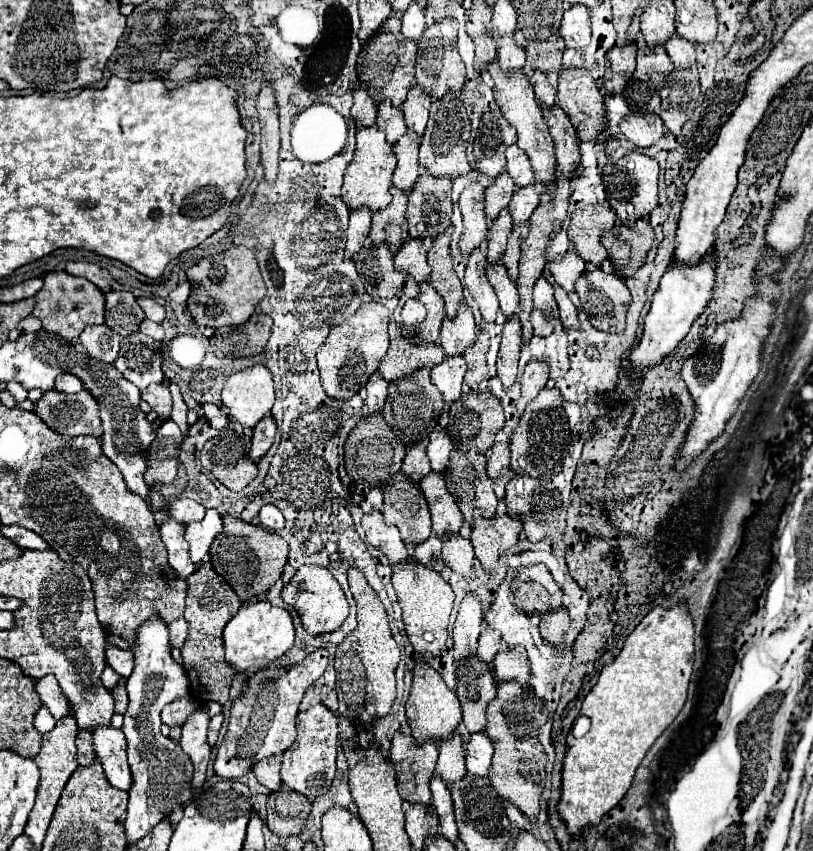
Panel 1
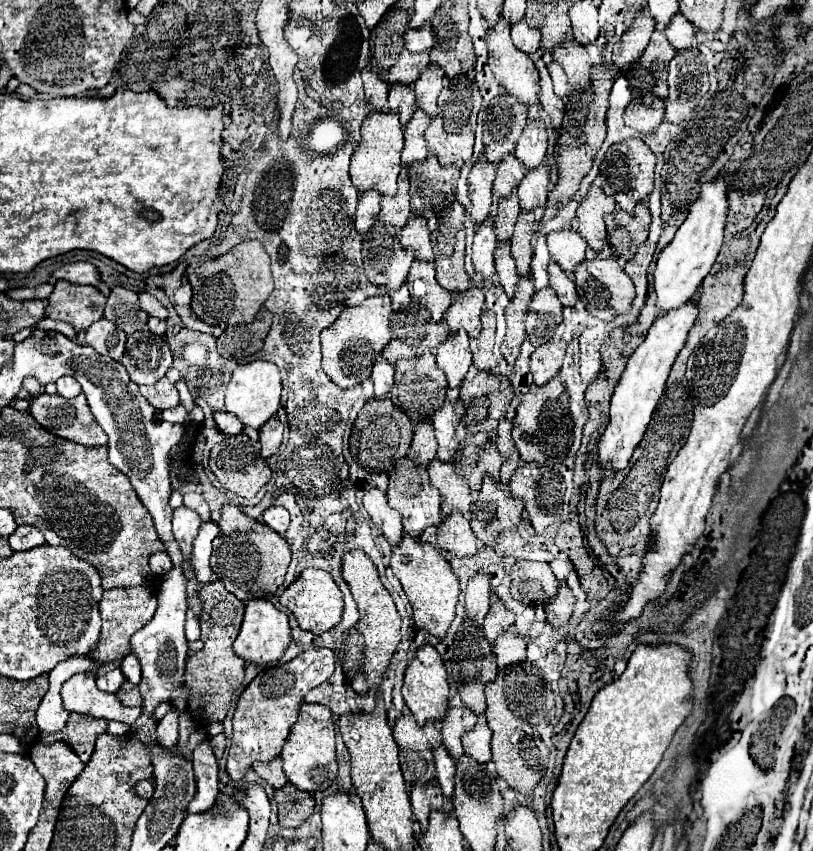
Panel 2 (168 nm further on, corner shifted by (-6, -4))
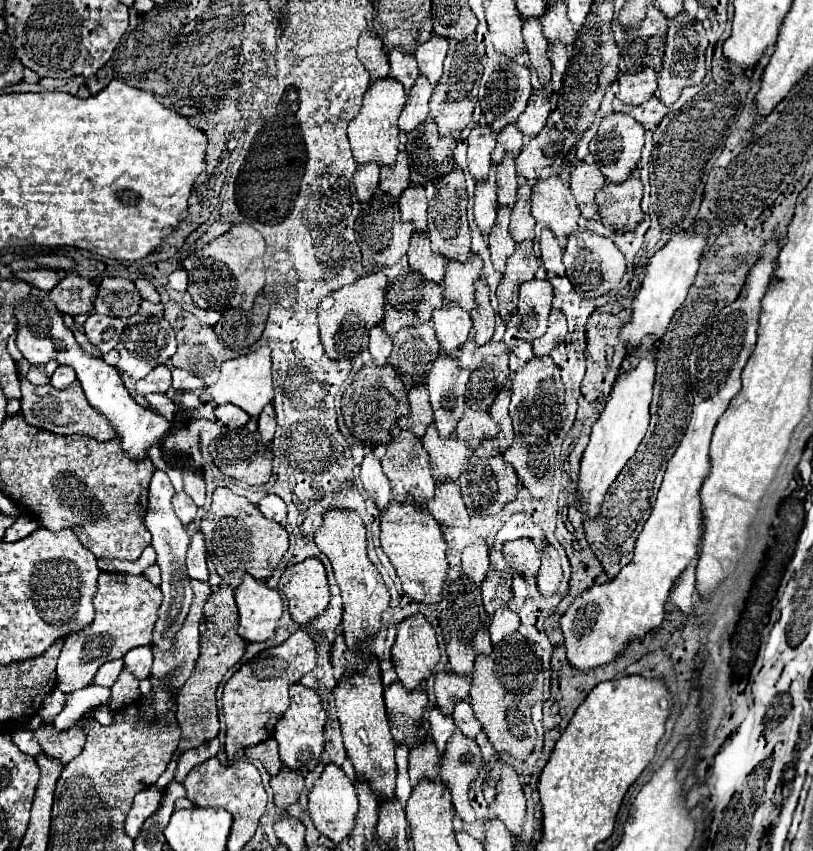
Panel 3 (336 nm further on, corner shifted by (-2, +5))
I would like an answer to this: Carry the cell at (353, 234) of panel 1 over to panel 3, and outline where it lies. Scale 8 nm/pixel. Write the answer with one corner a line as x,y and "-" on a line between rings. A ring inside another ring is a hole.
376,163
358,167
358,171
354,175
354,185
356,185
356,195
362,203
370,201
370,197
374,195
376,187
378,187
378,175
380,175
380,167
376,167

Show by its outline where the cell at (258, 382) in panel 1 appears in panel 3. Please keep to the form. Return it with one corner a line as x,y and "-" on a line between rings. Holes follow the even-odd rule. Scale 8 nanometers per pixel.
260,347
254,353
224,361
220,367
220,377
214,383
214,387
210,389
212,399
218,405
224,403
232,403
238,405
240,409
244,409
252,419
256,419
260,415
260,411
264,409
266,403
272,401
274,397
274,387
272,387
272,359
270,359
270,349
268,347

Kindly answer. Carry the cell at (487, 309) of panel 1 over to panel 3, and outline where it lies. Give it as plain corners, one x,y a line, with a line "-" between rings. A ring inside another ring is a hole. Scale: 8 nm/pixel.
488,179
488,183
476,183
474,195
474,223
482,235
488,235
496,221
496,183

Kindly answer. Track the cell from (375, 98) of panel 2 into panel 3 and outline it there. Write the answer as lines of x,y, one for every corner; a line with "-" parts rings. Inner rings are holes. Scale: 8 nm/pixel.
364,31
358,41
358,59
366,67
370,79
388,77
388,57
382,53
382,41
374,31

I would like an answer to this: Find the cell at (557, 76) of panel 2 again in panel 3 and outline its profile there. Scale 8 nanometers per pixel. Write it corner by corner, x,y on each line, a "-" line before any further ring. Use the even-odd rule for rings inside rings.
550,45
548,57
552,61
554,71
558,71
558,73
564,73
566,71
566,65
568,65
568,59
570,59
566,45

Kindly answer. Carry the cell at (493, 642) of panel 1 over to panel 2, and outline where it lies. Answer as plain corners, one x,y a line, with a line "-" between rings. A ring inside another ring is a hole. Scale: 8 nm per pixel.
492,594
490,610
488,610
488,616
484,618
484,636
486,636
486,640
490,644
494,644
498,634
508,630
512,624
514,624
514,614
502,604
502,600
496,594

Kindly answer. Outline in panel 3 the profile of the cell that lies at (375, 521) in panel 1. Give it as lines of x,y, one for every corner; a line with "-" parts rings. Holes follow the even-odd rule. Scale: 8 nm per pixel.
366,453
364,461
362,461
362,469
360,469
360,479
362,479
362,485
368,493
368,497
376,503
378,509
386,509
392,501
392,493
390,493
390,481
388,477
382,473
382,467
380,467
380,461
372,455
372,453

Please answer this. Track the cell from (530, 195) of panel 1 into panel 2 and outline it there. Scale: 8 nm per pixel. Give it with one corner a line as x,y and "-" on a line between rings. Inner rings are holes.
542,164
540,168
530,168
524,180
518,184
518,198
522,210
534,210
536,206
546,204
548,182
550,182
550,164

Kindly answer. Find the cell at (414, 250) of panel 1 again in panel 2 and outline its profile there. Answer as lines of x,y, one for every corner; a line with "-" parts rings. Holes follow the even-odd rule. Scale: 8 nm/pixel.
410,216
408,224
404,224
400,230
400,242
402,246
414,250
414,258
434,260
434,252
430,248
430,230
424,216

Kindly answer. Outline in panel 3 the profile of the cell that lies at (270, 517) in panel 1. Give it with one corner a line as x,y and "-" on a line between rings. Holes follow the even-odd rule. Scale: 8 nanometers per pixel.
266,495
266,497
262,497
260,503
258,503
258,509
260,509
268,519
272,519
272,521
276,521
276,523
280,523
282,519
286,519
286,503
284,503
280,497
276,497
276,495

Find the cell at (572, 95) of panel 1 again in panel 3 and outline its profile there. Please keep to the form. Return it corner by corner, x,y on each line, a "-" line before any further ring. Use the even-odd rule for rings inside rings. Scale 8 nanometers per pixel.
558,1
550,5
542,19
542,33
550,43
572,45
576,41
576,31
566,17
566,3

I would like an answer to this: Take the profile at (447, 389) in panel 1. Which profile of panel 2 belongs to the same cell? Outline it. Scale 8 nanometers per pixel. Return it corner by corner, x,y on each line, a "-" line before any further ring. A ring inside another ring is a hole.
460,330
460,332
454,332
446,342
442,342
438,346
436,362
438,362
438,368
444,370
444,374
448,378
448,386
450,388
460,386
472,364
468,334
464,330

